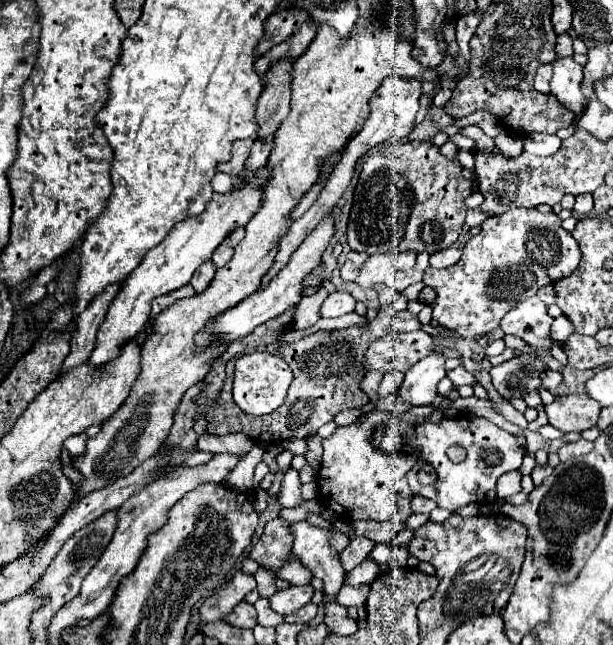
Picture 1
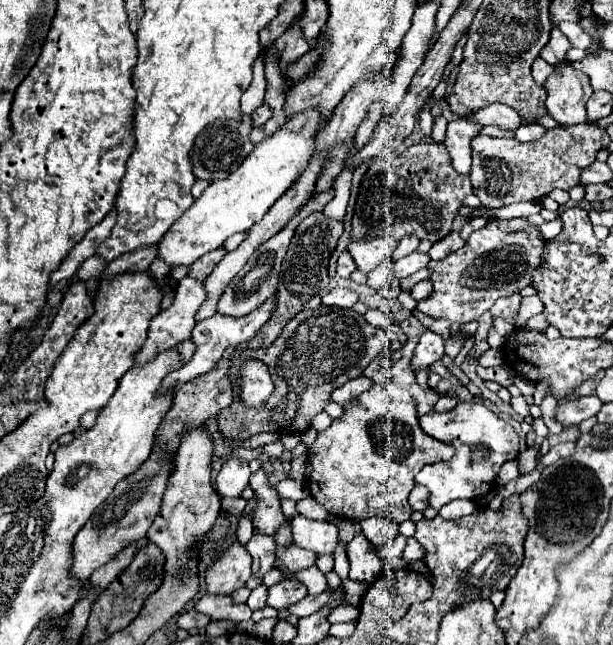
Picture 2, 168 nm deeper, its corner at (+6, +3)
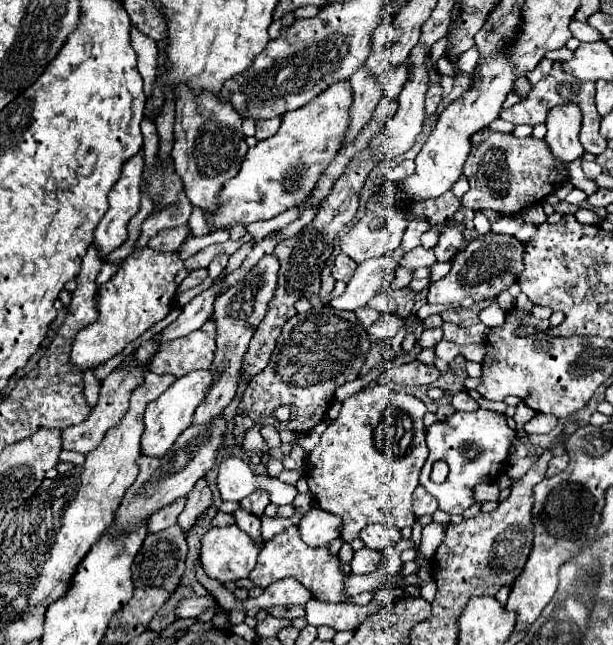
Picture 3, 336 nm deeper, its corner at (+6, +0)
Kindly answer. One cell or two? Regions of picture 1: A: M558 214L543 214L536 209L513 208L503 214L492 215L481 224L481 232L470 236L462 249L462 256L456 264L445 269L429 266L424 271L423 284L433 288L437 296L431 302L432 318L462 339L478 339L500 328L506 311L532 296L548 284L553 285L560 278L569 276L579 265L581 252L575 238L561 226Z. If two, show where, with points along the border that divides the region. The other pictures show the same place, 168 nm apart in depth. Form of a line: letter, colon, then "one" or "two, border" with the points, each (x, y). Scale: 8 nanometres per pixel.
A: one

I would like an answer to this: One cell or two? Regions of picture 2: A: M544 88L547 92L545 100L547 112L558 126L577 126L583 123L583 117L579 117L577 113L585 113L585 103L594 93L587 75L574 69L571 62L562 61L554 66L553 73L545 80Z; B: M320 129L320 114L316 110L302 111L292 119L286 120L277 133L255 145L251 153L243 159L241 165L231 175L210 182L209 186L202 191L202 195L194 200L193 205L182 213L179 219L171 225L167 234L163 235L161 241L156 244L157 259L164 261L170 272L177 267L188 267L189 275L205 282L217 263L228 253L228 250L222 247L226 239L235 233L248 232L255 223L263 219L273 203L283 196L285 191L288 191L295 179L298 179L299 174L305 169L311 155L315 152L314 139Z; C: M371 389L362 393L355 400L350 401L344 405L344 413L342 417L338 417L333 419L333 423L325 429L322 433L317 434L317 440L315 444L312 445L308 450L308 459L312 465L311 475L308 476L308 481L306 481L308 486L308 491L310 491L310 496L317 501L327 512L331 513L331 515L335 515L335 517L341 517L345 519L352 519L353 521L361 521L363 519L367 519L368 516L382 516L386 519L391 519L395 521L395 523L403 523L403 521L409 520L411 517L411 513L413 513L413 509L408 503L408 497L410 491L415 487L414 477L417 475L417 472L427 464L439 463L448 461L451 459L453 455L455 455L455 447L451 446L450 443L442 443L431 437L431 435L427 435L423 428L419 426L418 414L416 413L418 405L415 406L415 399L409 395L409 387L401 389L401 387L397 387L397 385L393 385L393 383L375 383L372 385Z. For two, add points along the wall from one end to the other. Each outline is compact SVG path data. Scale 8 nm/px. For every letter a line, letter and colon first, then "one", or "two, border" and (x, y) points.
A: one
B: two, border (221, 247), (218, 246), (203, 254), (190, 268)
C: one

